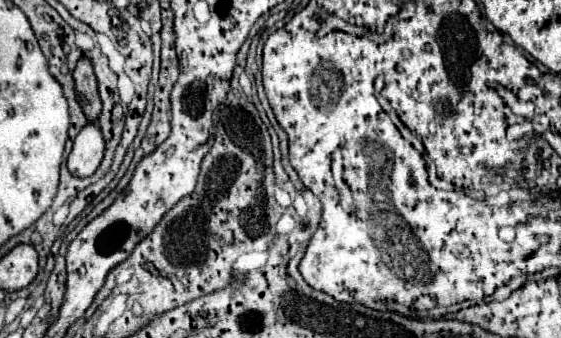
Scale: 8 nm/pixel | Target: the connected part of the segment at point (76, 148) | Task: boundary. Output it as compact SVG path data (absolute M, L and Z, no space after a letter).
M87 124L73 142L73 150L67 158L69 172L77 178L91 176L97 170L99 162L103 160L103 150L105 150L105 140L101 130L93 124Z

